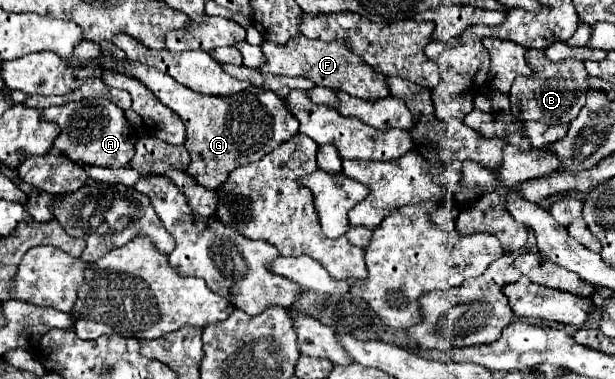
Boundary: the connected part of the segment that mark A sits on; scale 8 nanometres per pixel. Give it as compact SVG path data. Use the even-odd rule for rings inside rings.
M86 98L82 102L68 102L62 106L50 106L44 110L44 118L60 126L60 136L54 140L54 148L70 160L82 160L86 166L122 168L134 158L134 144L138 140L136 128L126 120L120 110L108 98Z

